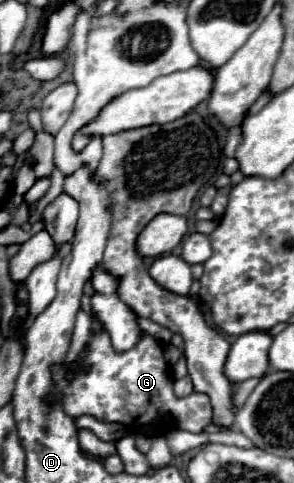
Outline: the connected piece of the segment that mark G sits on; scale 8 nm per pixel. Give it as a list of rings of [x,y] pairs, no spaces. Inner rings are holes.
[[[91,330],[89,342],[79,352],[79,356],[71,364],[53,364],[51,366],[53,376],[53,388],[51,392],[63,394],[63,410],[71,418],[79,418],[83,414],[89,414],[101,422],[117,422],[123,426],[135,426],[135,424],[175,424],[173,428],[187,430],[193,434],[201,434],[209,424],[213,424],[213,408],[207,394],[193,392],[185,398],[175,396],[173,392],[173,376],[169,370],[169,362],[165,360],[163,346],[159,340],[155,340],[151,334],[141,334],[139,342],[125,352],[115,352],[111,346],[111,340],[105,330]],[[67,374],[73,374],[71,380],[67,380]]]

